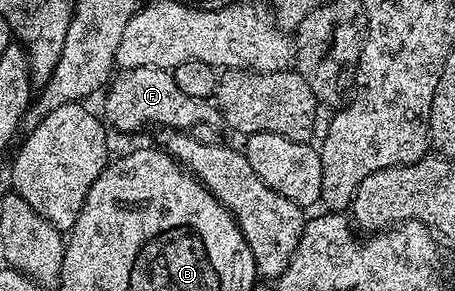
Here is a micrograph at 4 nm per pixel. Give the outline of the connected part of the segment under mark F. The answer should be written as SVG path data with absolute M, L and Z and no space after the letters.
M126 68L118 71L104 89L105 112L103 120L110 129L137 132L148 124L162 124L165 130L188 130L196 123L222 123L221 113L209 100L190 98L175 86L172 71L164 68Z

